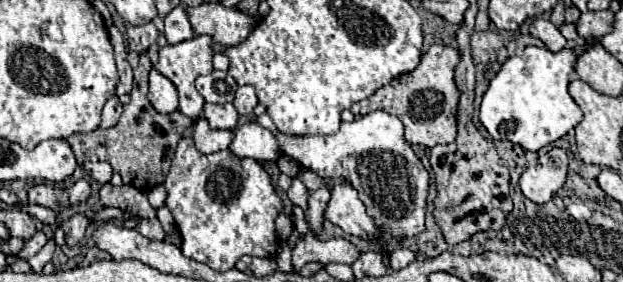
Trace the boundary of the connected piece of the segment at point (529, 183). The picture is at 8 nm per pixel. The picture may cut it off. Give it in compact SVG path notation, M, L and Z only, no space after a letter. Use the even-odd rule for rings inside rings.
M559 147L539 151L539 161L527 167L519 179L519 187L533 203L547 203L565 183L567 177L567 155Z

